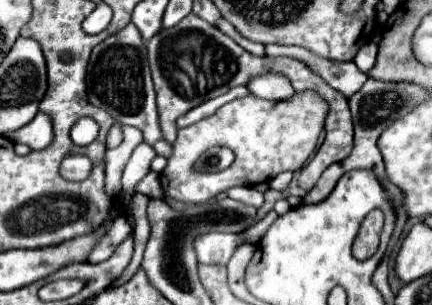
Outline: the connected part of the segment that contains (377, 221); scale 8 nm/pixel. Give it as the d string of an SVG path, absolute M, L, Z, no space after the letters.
M372 211L364 217L360 231L352 245L352 255L356 259L368 259L372 253L376 253L376 247L380 243L380 231L384 225L382 211Z

